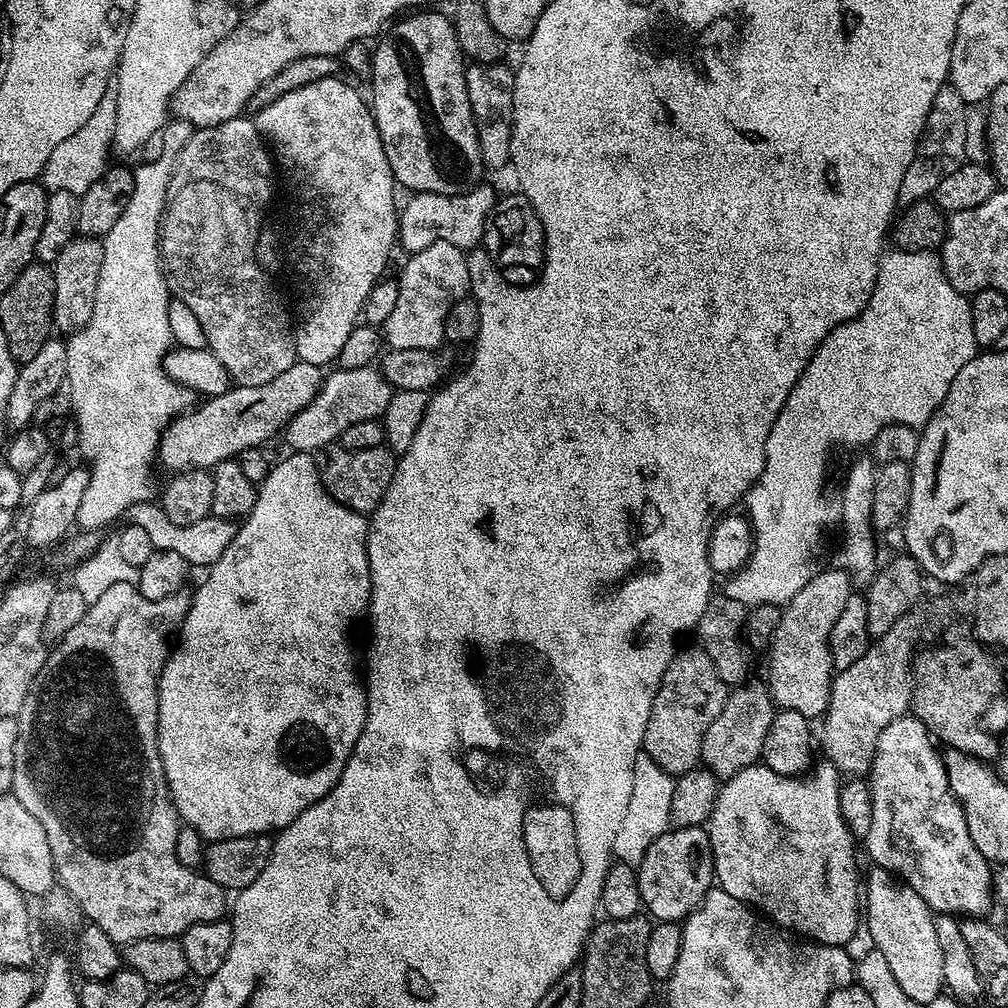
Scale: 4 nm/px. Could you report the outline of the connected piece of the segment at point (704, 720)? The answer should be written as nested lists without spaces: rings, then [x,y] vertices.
[[[699,646],[681,647],[673,656],[666,674],[660,679],[658,694],[654,698],[654,706],[650,710],[650,718],[646,726],[643,751],[658,767],[666,770],[673,778],[695,769],[701,763],[702,738],[706,734],[710,722],[714,722],[714,718],[718,718],[718,710],[722,710],[729,691],[729,685],[725,684],[724,679],[718,674],[710,654],[706,654],[704,649]]]

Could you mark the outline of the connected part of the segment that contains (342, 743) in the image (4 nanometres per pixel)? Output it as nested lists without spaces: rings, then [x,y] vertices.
[[[292,452],[288,454],[285,460],[280,460],[271,465],[268,470],[268,476],[265,477],[263,483],[259,485],[256,493],[256,501],[254,502],[254,510],[250,510],[250,514],[237,527],[234,538],[230,542],[230,546],[226,546],[226,550],[218,558],[218,562],[214,562],[207,569],[204,581],[192,592],[192,601],[190,602],[190,610],[186,614],[186,618],[180,624],[178,629],[178,639],[175,641],[174,647],[168,653],[168,659],[164,662],[164,668],[160,671],[160,679],[156,682],[156,698],[158,700],[158,708],[156,710],[156,752],[160,756],[162,762],[162,770],[164,777],[168,783],[168,795],[172,801],[172,805],[176,807],[176,814],[180,817],[185,825],[192,827],[203,837],[205,841],[225,840],[226,838],[238,838],[239,836],[259,836],[261,834],[272,834],[277,830],[290,826],[290,822],[294,822],[294,818],[298,818],[298,814],[302,814],[302,810],[306,810],[310,806],[314,806],[314,802],[318,802],[326,795],[329,790],[338,782],[338,778],[342,774],[342,770],[346,766],[348,759],[352,757],[354,746],[358,742],[358,738],[364,729],[366,722],[366,714],[368,713],[368,693],[365,685],[362,683],[362,676],[356,673],[356,656],[352,653],[352,640],[348,635],[352,632],[352,627],[356,624],[356,619],[367,613],[368,600],[372,597],[372,583],[370,582],[370,562],[368,561],[368,520],[365,513],[355,512],[334,499],[330,493],[324,489],[324,483],[320,480],[318,464],[309,453]]]

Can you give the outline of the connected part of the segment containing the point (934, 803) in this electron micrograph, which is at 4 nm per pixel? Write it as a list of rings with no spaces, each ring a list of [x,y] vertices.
[[[912,714],[899,716],[890,722],[890,726],[886,726],[878,738],[872,770],[867,773],[866,779],[872,795],[872,821],[866,837],[871,863],[877,868],[885,868],[910,885],[927,902],[933,913],[948,913],[955,918],[980,918],[988,914],[984,912],[994,908],[994,868],[980,853],[978,846],[974,846],[974,838],[970,838],[964,807],[950,790],[944,757],[928,727]]]

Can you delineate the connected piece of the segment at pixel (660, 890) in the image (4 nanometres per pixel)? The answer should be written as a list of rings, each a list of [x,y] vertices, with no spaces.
[[[669,827],[640,859],[636,877],[641,905],[653,921],[683,921],[688,913],[700,907],[704,895],[714,887],[715,874],[707,827]]]

